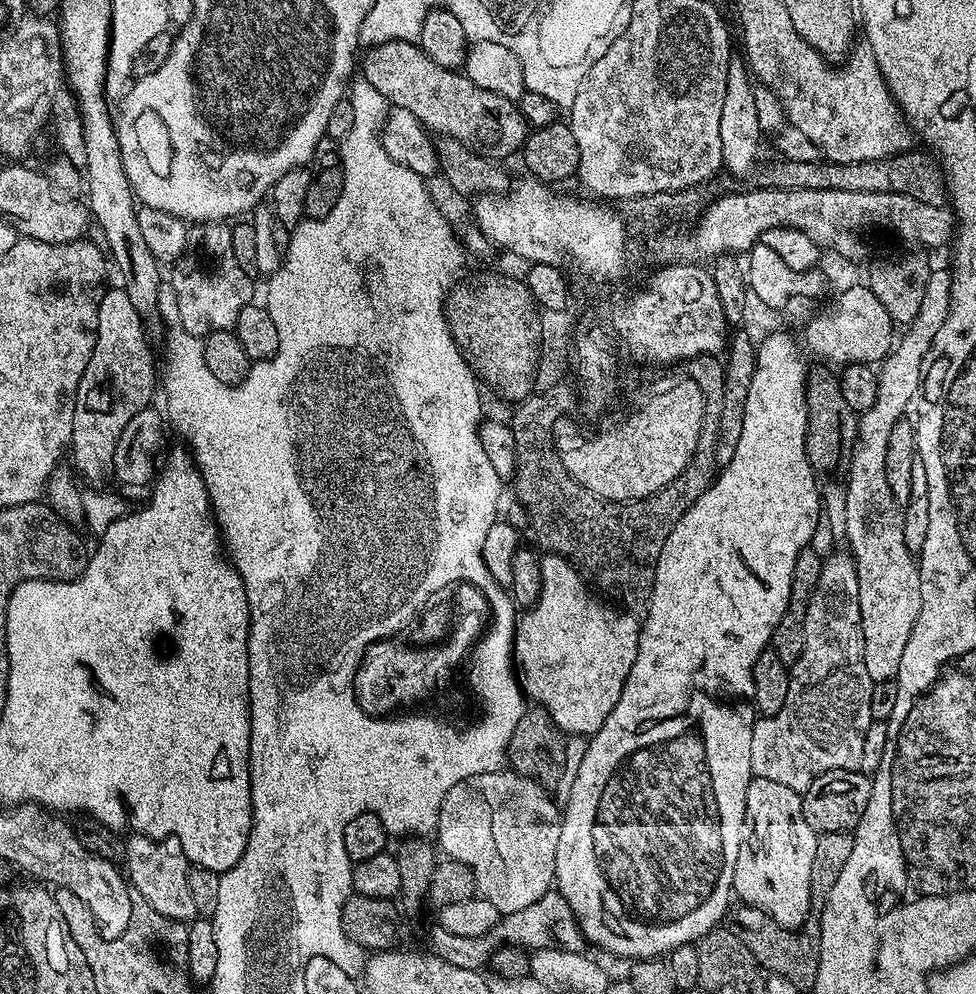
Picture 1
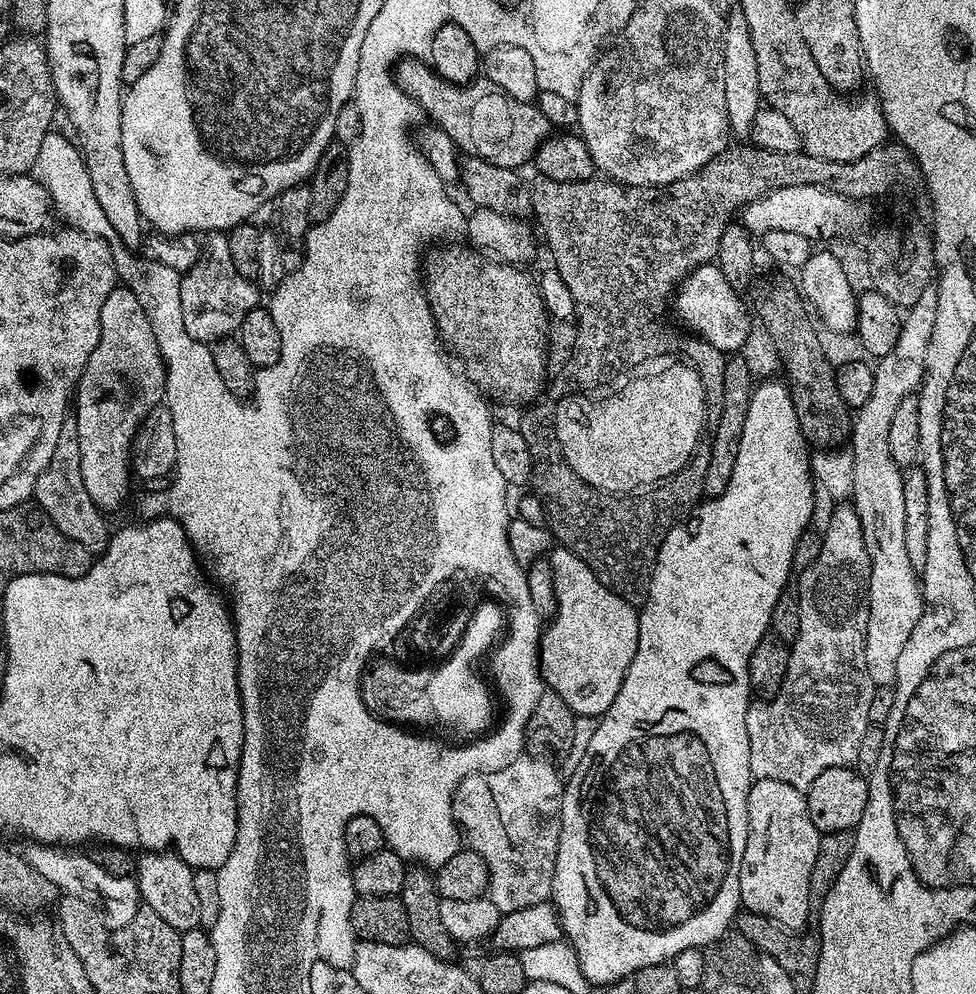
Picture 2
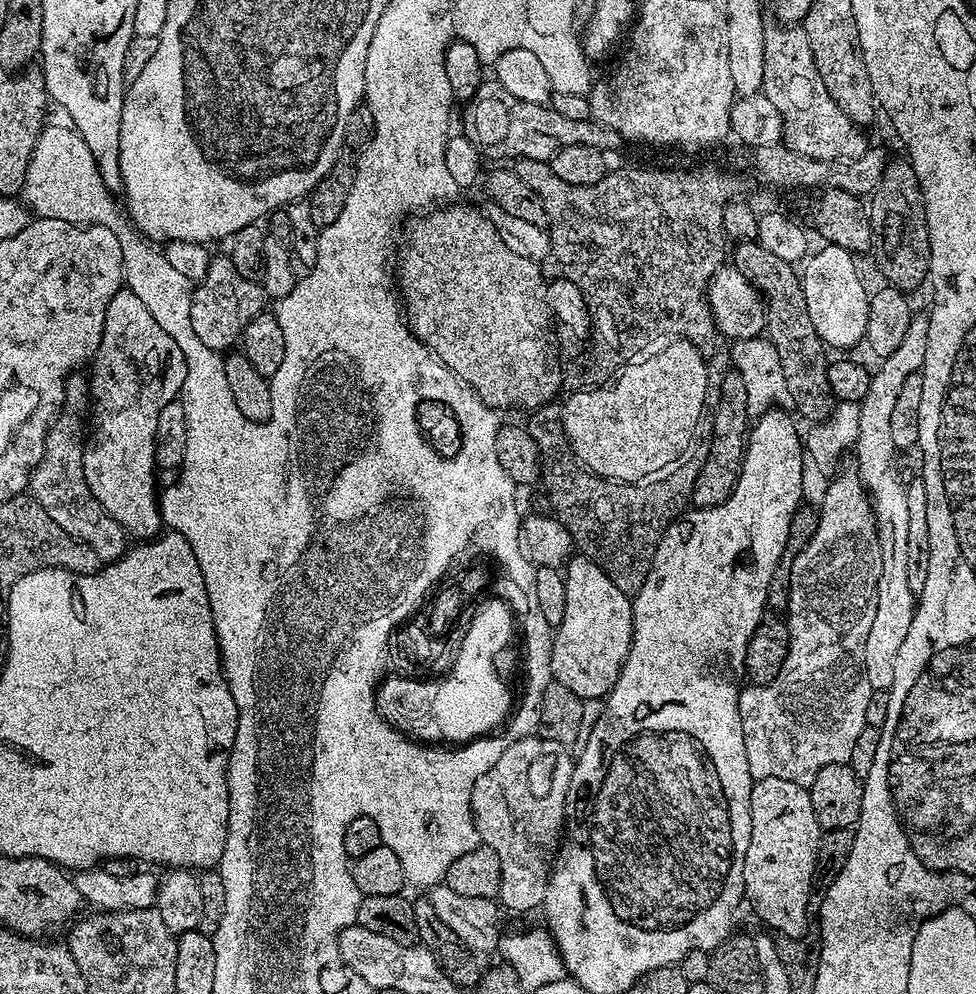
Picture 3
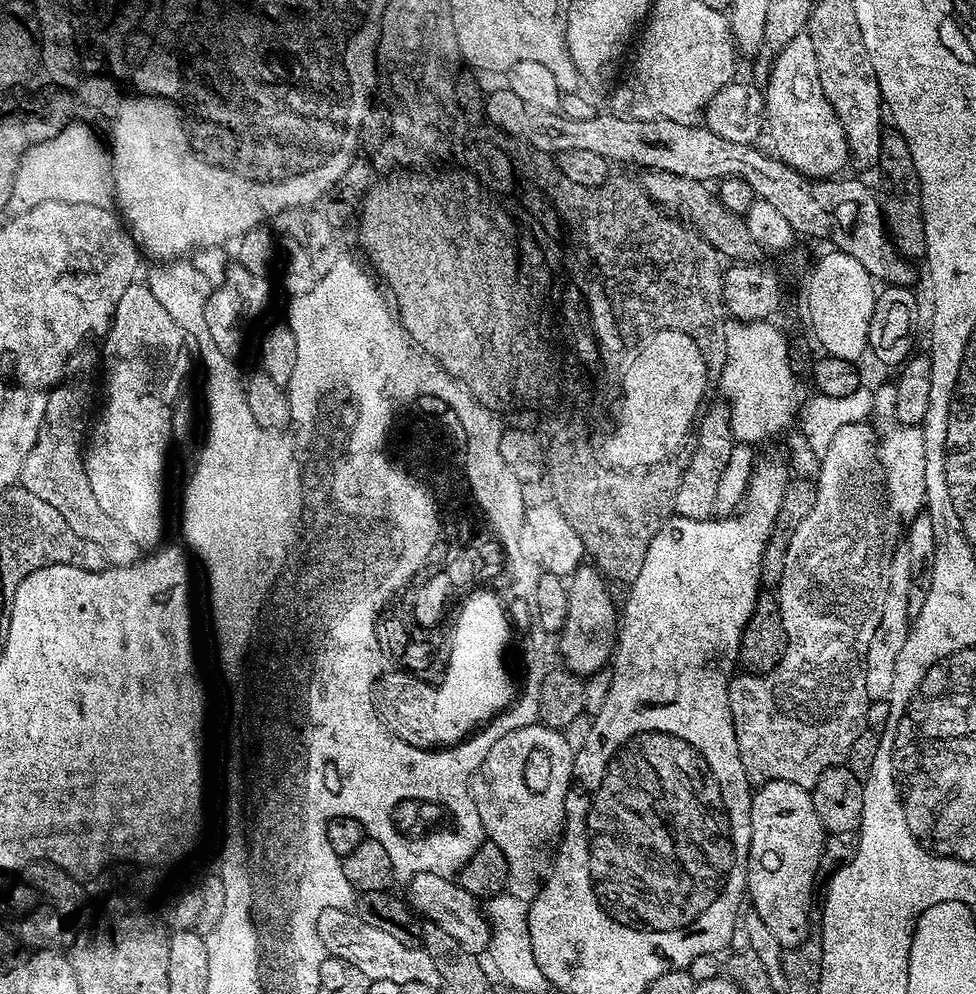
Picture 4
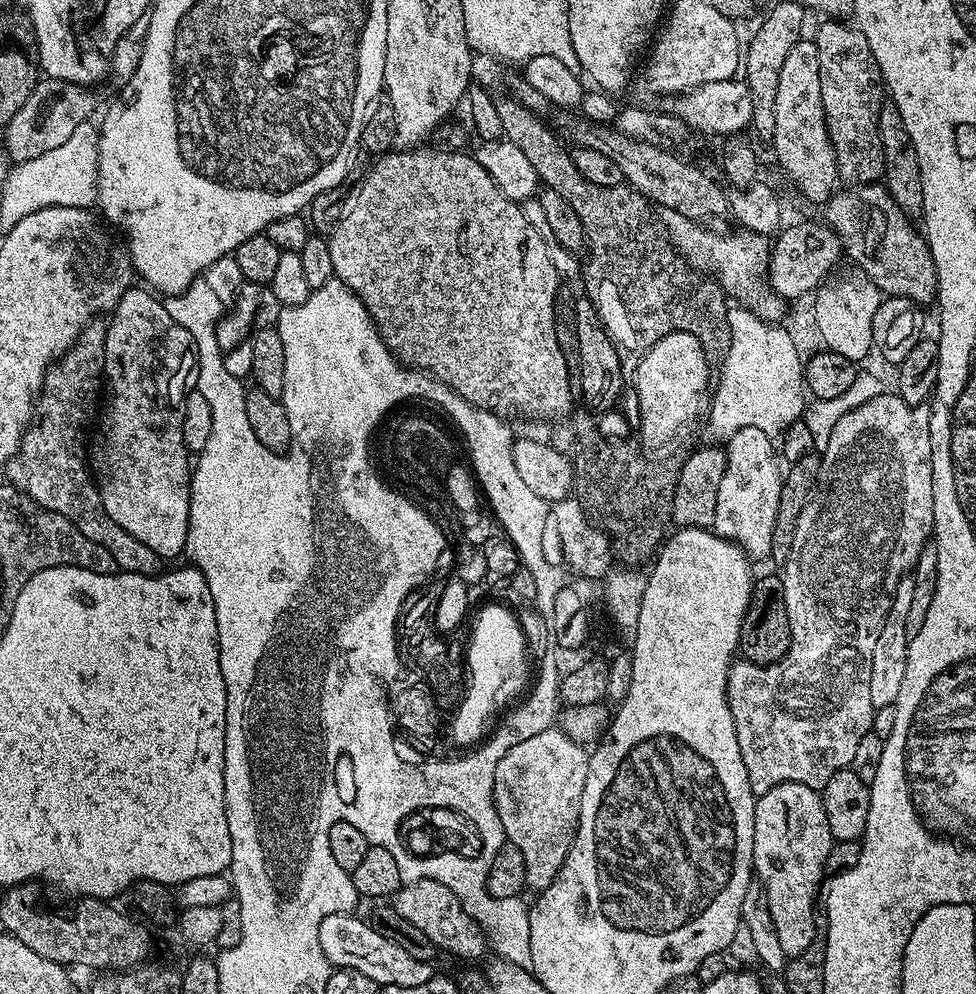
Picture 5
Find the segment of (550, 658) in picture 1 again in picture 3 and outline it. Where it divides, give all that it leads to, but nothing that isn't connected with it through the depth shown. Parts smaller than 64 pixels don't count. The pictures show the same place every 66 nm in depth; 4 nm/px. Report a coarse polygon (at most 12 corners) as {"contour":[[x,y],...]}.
{"contour":[[589,556],[564,576],[552,679],[607,697],[632,645],[632,602]]}

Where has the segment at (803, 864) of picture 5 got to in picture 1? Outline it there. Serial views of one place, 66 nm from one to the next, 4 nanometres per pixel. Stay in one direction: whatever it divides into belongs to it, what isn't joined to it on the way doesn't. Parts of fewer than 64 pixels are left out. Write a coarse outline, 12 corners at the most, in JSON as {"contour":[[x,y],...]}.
{"contour":[[755,777],[732,890],[800,930],[818,833],[801,793]]}

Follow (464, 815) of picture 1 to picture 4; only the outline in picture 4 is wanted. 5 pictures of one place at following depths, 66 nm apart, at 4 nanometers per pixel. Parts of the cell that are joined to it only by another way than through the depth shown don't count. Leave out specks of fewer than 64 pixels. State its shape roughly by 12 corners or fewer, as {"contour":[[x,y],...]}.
{"contour":[[535,722],[486,760],[476,805],[508,863],[542,890],[566,827],[574,747]]}

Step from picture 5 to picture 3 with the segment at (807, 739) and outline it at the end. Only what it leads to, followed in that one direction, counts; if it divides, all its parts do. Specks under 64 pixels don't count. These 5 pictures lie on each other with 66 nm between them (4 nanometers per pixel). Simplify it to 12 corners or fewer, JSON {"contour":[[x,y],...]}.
{"contour":[[859,471],[791,557],[794,642],[741,687],[753,781],[810,786],[868,727],[882,550]]}

